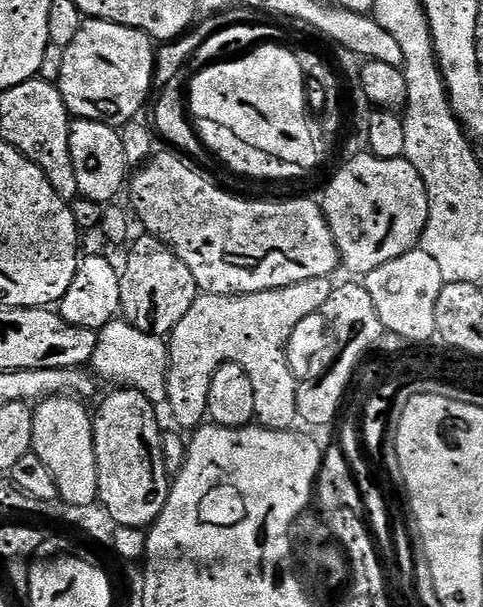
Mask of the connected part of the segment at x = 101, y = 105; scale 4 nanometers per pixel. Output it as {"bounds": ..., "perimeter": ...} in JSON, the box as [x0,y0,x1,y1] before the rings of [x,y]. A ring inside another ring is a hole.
{"bounds":[57,18,156,129],"perimeter":[[[84,18],[77,37],[67,47],[63,48],[61,61],[61,77],[57,84],[67,110],[75,119],[101,121],[105,125],[122,129],[136,118],[135,115],[152,98],[151,83],[155,78],[156,44],[150,35],[125,25],[111,23],[108,19]]]}

